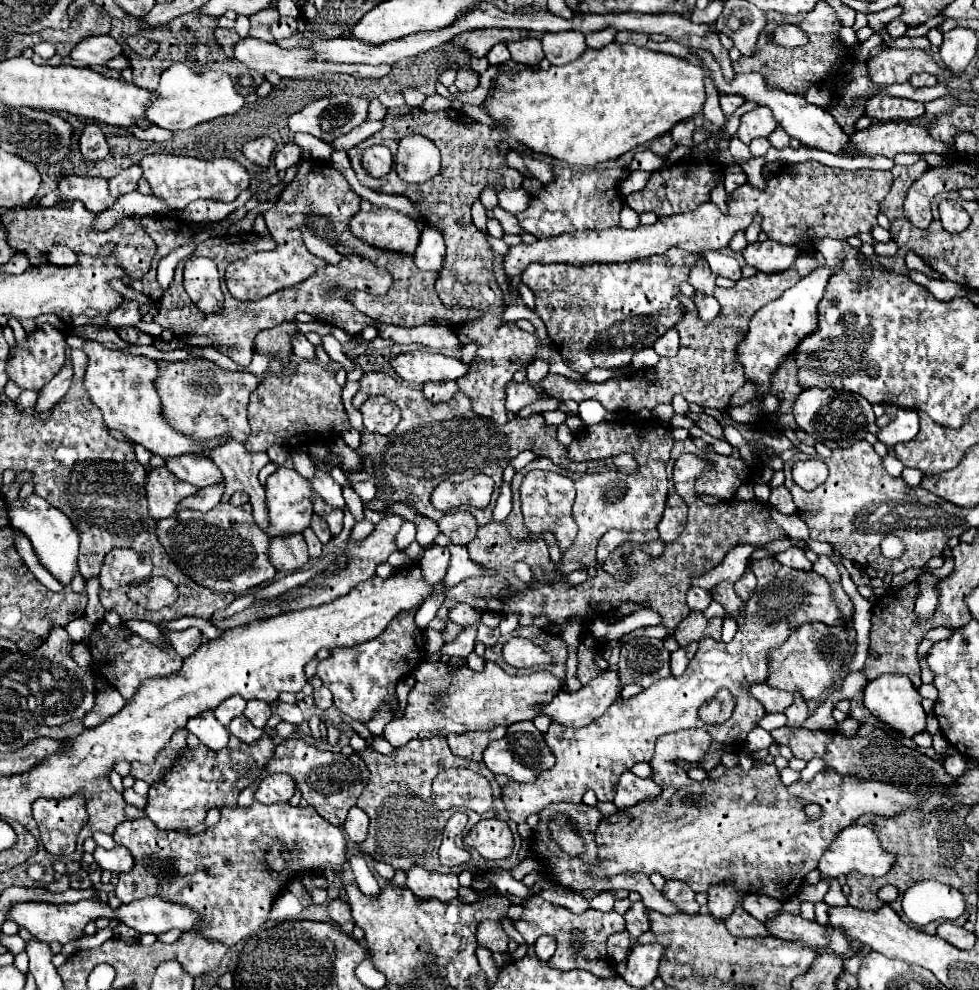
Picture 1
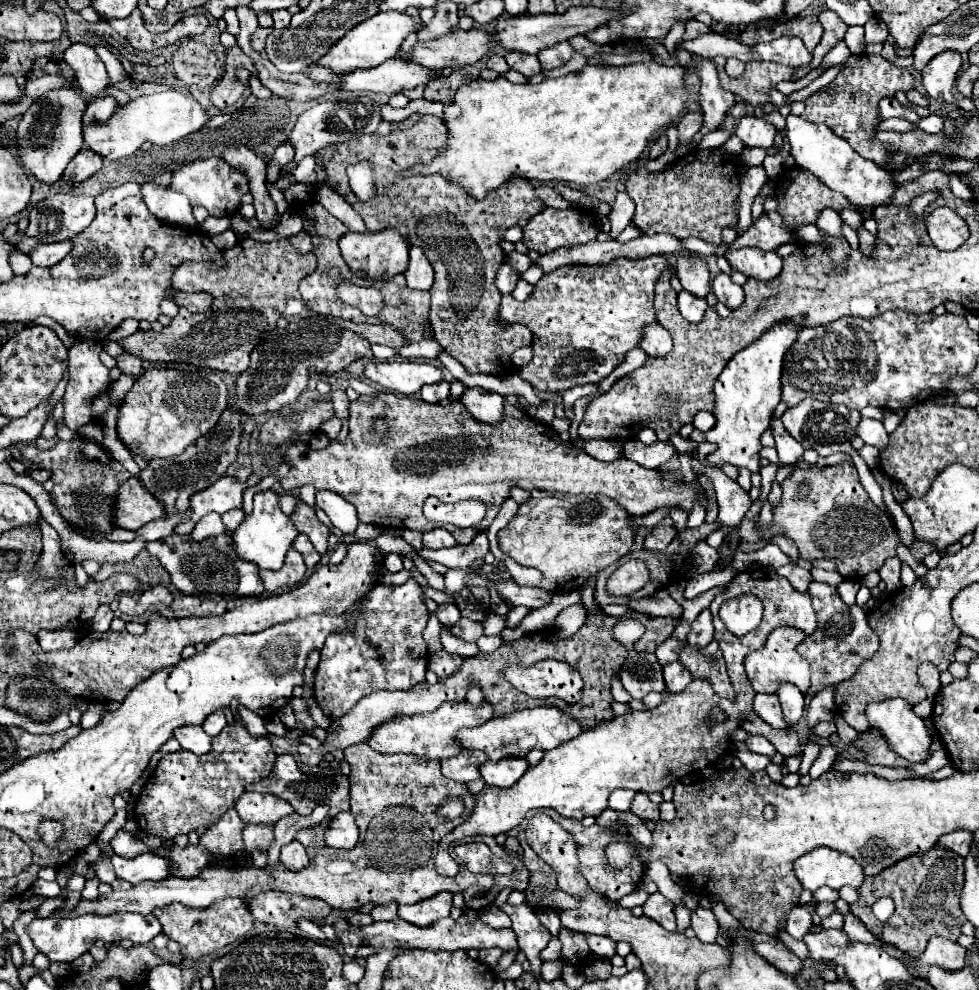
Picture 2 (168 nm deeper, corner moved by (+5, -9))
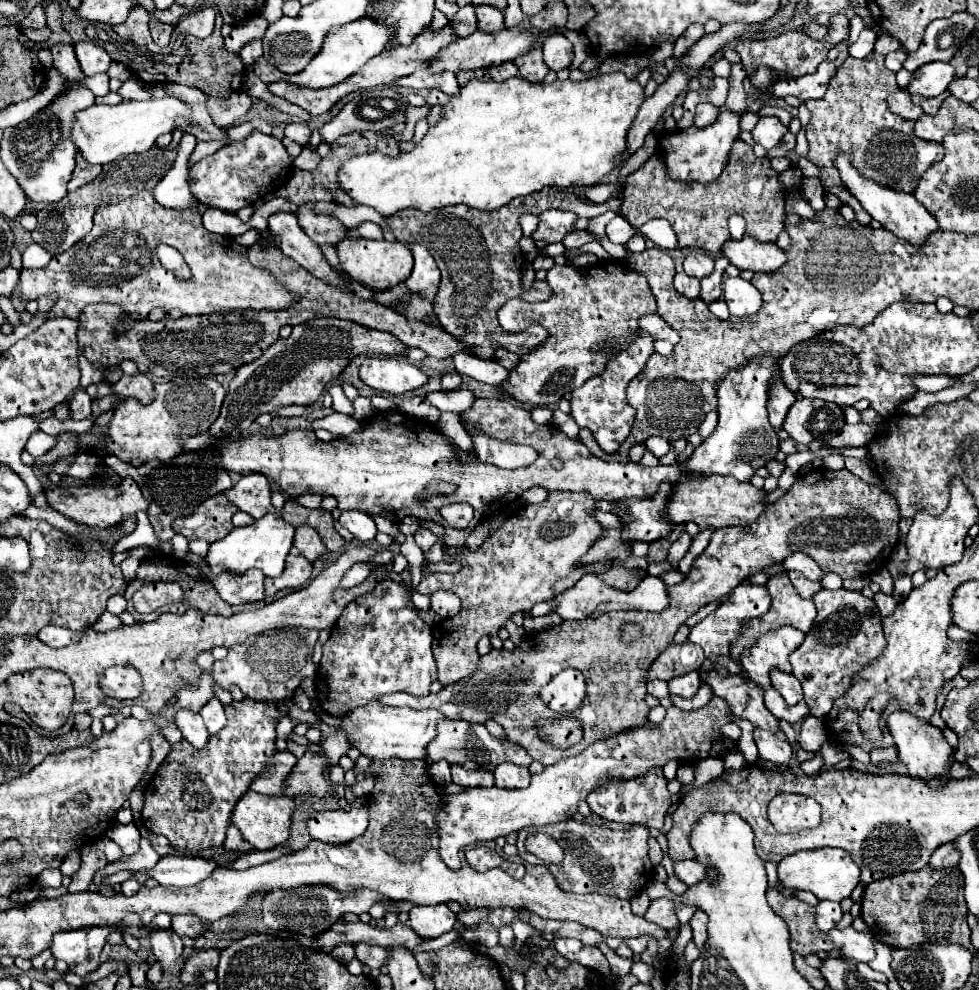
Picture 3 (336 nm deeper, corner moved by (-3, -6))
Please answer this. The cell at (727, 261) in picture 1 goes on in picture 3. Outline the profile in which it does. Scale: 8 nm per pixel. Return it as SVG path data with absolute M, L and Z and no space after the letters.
M724 277L722 291L730 313L736 317L752 315L762 307L760 291L742 277Z

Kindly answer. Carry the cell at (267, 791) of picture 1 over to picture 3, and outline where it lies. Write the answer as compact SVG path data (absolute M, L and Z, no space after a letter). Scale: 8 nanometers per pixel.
M248 791L238 805L232 811L232 823L240 829L244 841L248 841L254 849L274 849L276 845L282 845L292 827L292 813L296 809L296 801L292 797L270 797L270 795L260 795Z

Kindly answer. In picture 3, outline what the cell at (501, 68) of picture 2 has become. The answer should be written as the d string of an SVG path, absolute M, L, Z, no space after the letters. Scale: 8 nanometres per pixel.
M504 61L500 65L490 65L488 69L490 69L490 75L492 75L494 81L504 81L504 79L510 79L510 77L518 75L516 65L510 63L510 61Z

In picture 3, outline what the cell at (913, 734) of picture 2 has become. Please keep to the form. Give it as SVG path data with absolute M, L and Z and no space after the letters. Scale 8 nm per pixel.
M894 711L888 717L888 729L894 737L896 743L896 751L900 761L908 767L908 773L912 777L922 777L922 779L934 779L934 777L948 777L946 767L948 767L948 759L952 755L952 747L948 745L948 741L944 739L942 731L934 725L930 725L928 721L908 713L908 711Z

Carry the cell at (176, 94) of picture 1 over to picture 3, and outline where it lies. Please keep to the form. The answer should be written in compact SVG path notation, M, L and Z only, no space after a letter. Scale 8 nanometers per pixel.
M176 97L148 99L148 101L128 101L118 105L92 105L76 113L72 127L72 141L88 163L112 163L116 157L126 157L132 153L148 151L154 141L176 129L176 119L192 117L192 107Z

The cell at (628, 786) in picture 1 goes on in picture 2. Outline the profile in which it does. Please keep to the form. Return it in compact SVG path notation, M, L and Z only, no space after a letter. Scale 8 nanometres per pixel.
M638 792L632 800L632 806L630 806L630 812L636 814L638 818L642 820L652 820L652 822L658 822L658 806L650 802L650 798L642 792Z

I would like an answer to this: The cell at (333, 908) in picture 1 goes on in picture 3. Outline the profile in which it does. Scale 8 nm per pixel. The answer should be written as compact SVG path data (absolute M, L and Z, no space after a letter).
M356 943L356 959L370 965L372 969L380 969L380 965L386 961L388 951L384 947L368 945L368 943Z

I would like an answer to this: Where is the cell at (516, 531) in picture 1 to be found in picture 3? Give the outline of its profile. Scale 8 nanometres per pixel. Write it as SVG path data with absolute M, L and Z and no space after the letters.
M550 493L548 499L542 505L524 505L516 513L512 513L502 527L488 539L484 545L480 545L476 551L462 549L458 553L458 559L462 561L462 569L456 575L448 573L434 573L428 577L422 577L418 593L434 593L438 589L452 591L462 601L462 611L454 619L444 619L432 629L432 651L438 665L438 681L442 685L452 685L468 675L472 675L478 667L478 653L476 643L482 635L496 635L498 629L504 625L508 617L512 617L518 611L530 611L534 603L548 601L556 593L572 587L580 577L594 573L602 575L612 569L612 561L598 561L592 565L578 565L580 557L602 537L604 529L602 525L592 517L592 497L588 493Z

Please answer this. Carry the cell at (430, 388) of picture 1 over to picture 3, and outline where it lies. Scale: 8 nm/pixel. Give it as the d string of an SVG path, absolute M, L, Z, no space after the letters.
M446 373L441 377L441 386L444 391L459 389L462 383L462 378L458 373Z

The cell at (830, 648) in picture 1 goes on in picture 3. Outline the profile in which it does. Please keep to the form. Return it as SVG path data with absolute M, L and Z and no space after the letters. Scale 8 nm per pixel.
M780 627L762 635L752 649L746 649L740 657L742 669L748 677L762 689L770 689L770 671L780 669L792 673L792 665L788 661L790 653L804 641L804 633L792 627Z

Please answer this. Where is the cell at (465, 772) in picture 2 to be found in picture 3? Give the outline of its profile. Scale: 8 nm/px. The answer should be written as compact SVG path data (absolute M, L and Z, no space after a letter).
M452 765L452 781L466 787L492 787L492 771L486 769L464 769L462 765Z

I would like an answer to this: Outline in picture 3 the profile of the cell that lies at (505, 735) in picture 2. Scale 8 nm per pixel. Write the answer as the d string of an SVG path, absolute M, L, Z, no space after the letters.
M440 721L438 725L438 735L436 739L428 745L428 763L446 759L448 763L458 763L466 769L488 769L494 771L494 767L502 761L510 761L516 763L520 767L528 767L532 763L532 757L528 755L528 751L518 745L512 743L510 739L498 739L492 737L484 725L480 723L468 723L468 721Z

